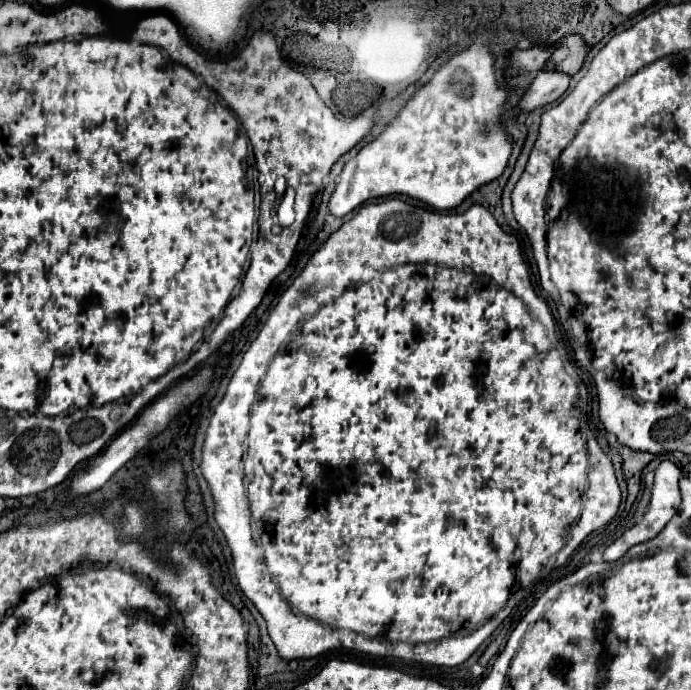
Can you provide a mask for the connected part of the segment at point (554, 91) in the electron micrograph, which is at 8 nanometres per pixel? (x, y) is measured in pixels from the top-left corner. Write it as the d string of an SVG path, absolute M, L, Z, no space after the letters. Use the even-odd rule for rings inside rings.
M559 70L539 72L535 76L531 88L527 90L523 100L519 102L519 110L531 112L531 110L535 110L539 106L555 102L569 88L569 80L571 80L571 76L569 74L561 74Z

